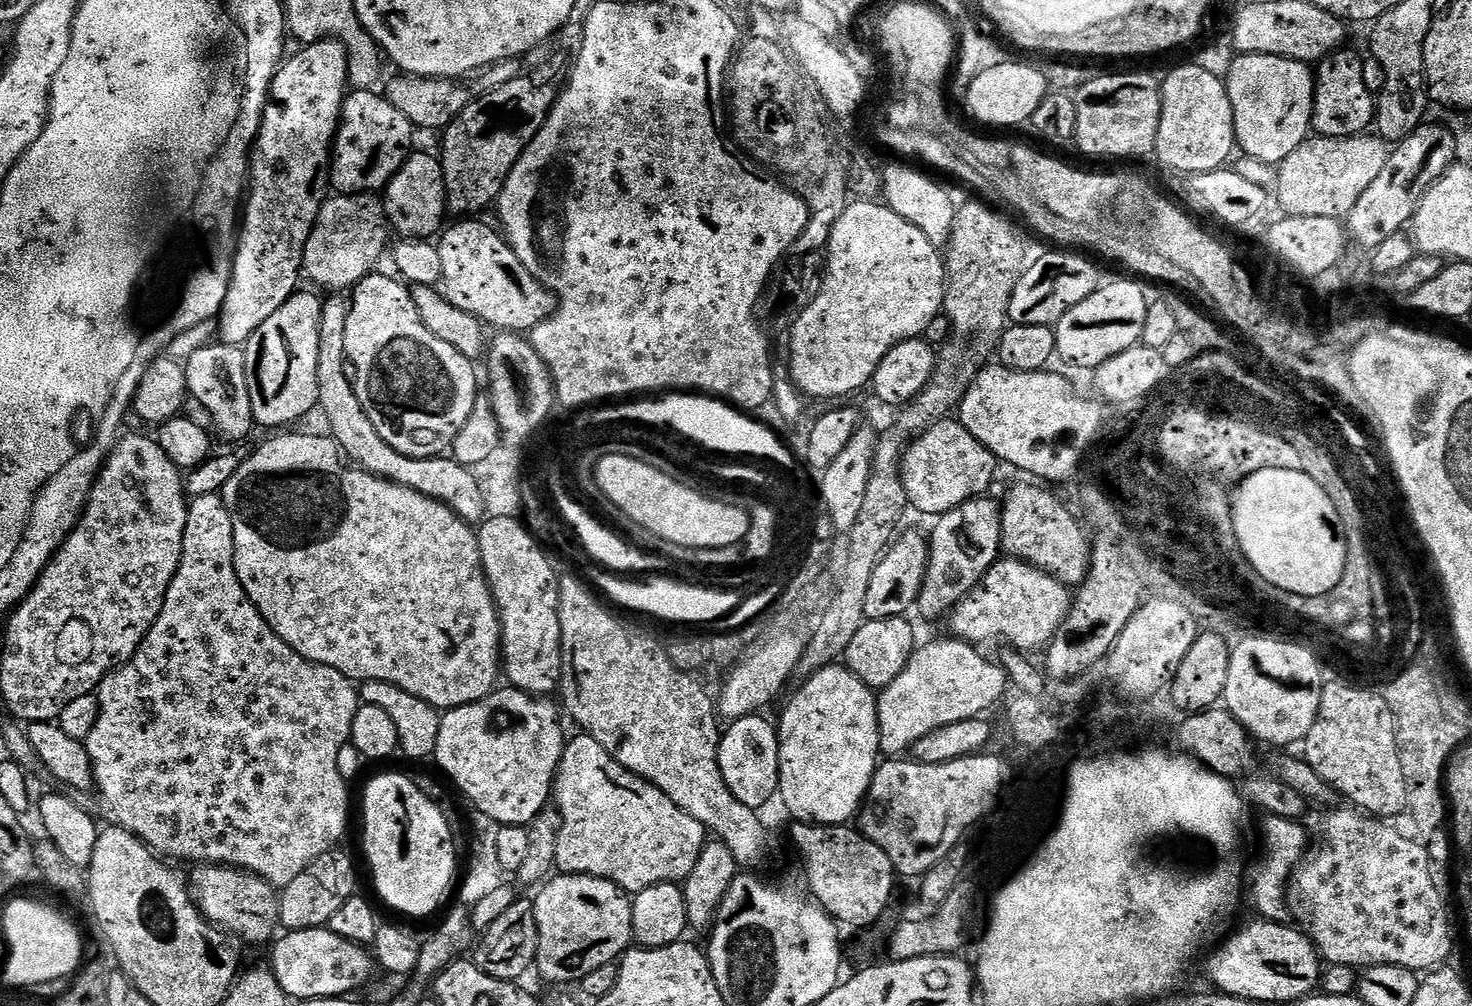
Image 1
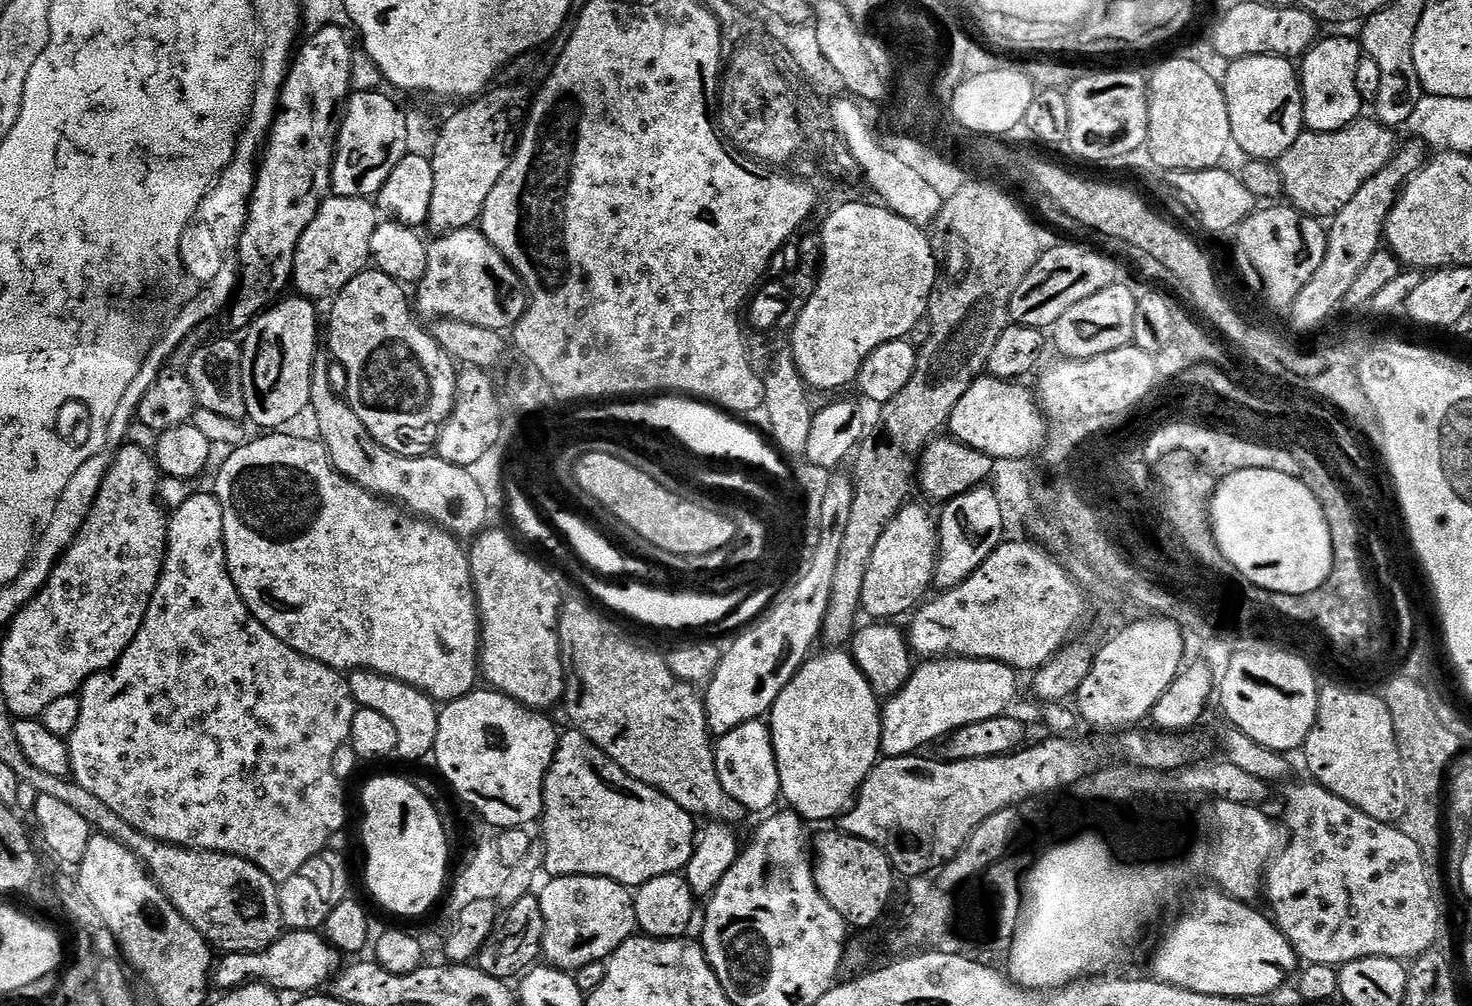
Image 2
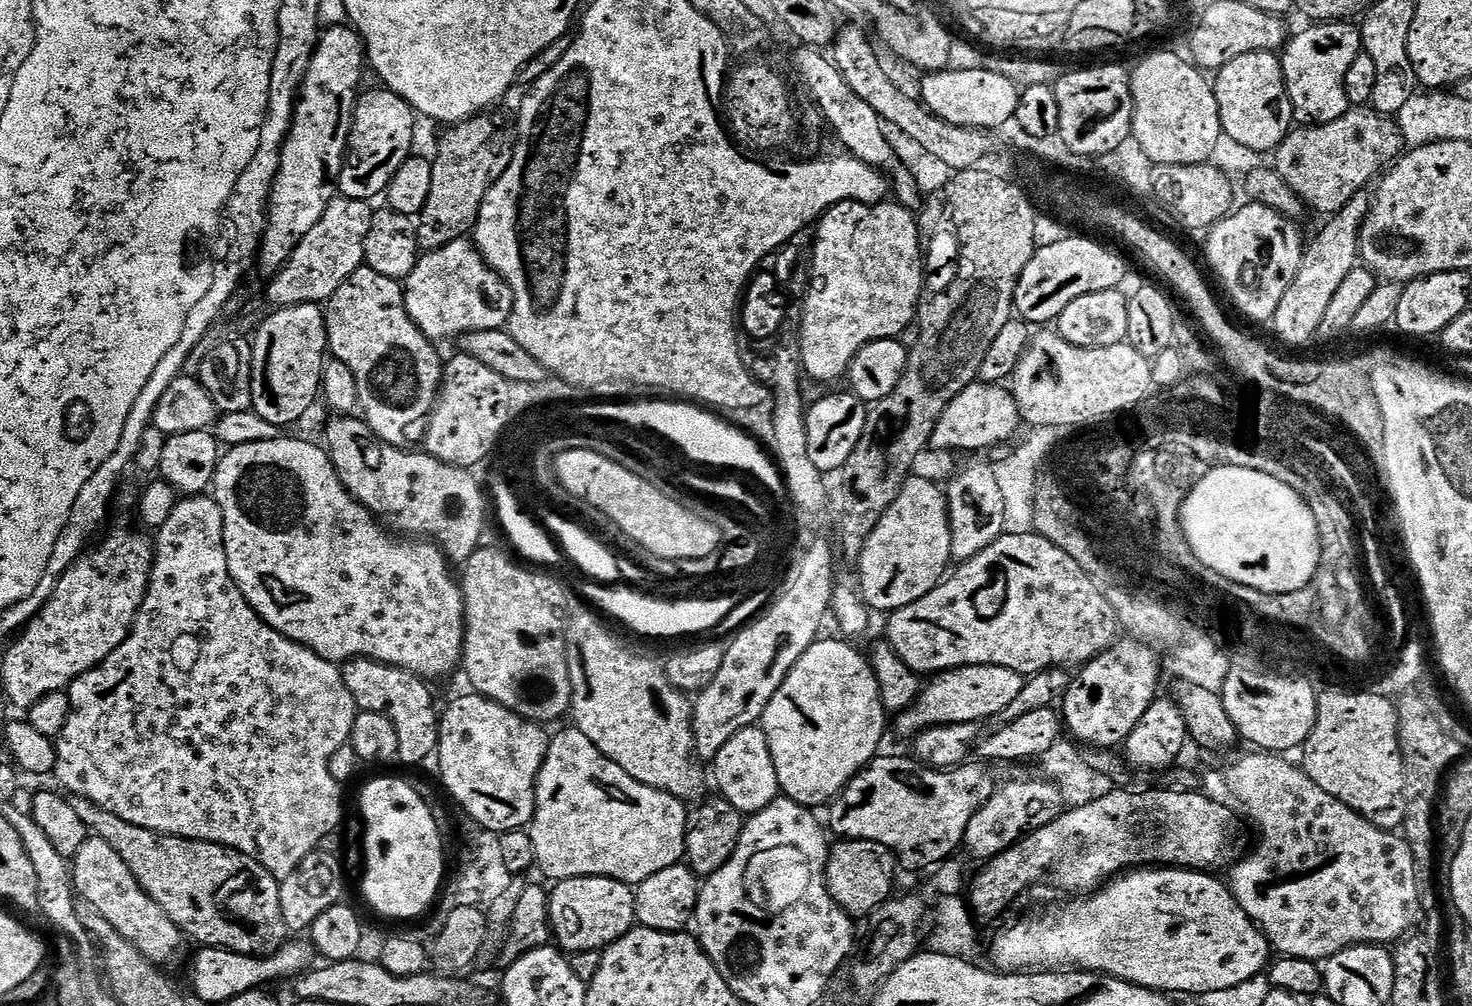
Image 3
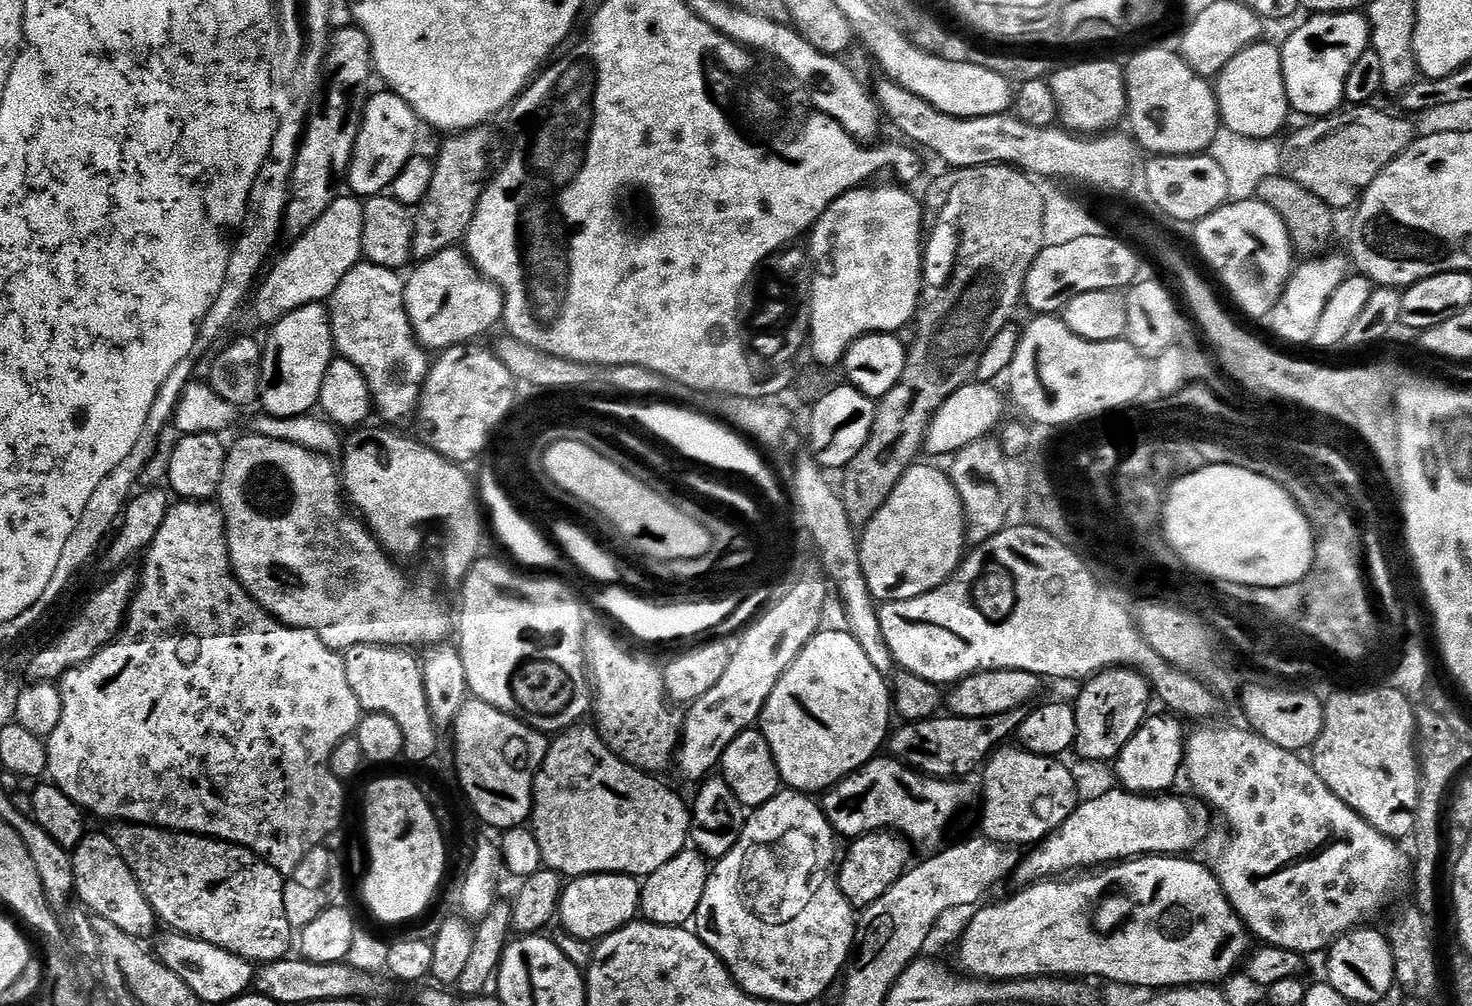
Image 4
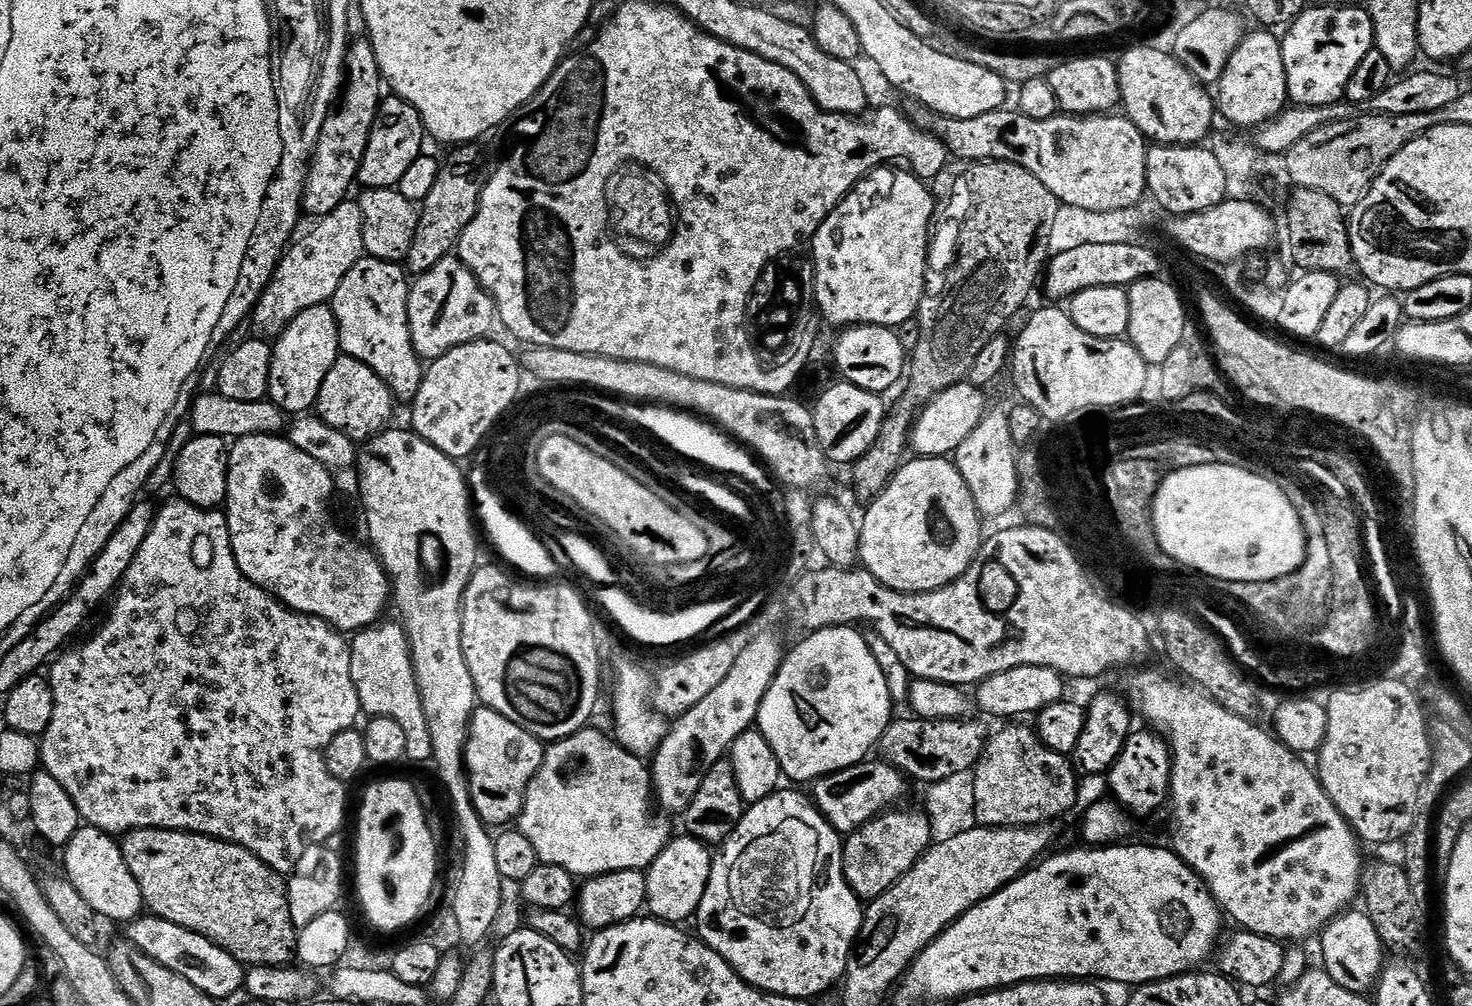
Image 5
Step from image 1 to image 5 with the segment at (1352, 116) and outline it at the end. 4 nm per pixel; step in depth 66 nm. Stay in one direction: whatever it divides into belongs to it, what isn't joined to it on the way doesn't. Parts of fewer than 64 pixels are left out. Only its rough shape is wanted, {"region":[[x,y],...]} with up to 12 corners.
{"region":[[1306,7],[1283,33],[1289,101],[1341,103],[1374,45],[1367,7]]}

